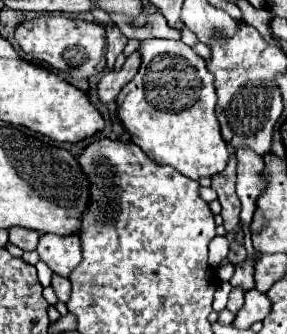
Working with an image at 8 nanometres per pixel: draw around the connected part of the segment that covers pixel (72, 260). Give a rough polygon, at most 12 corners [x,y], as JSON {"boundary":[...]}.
{"boundary":[[42,235],[36,251],[62,277],[82,259],[78,235]]}

